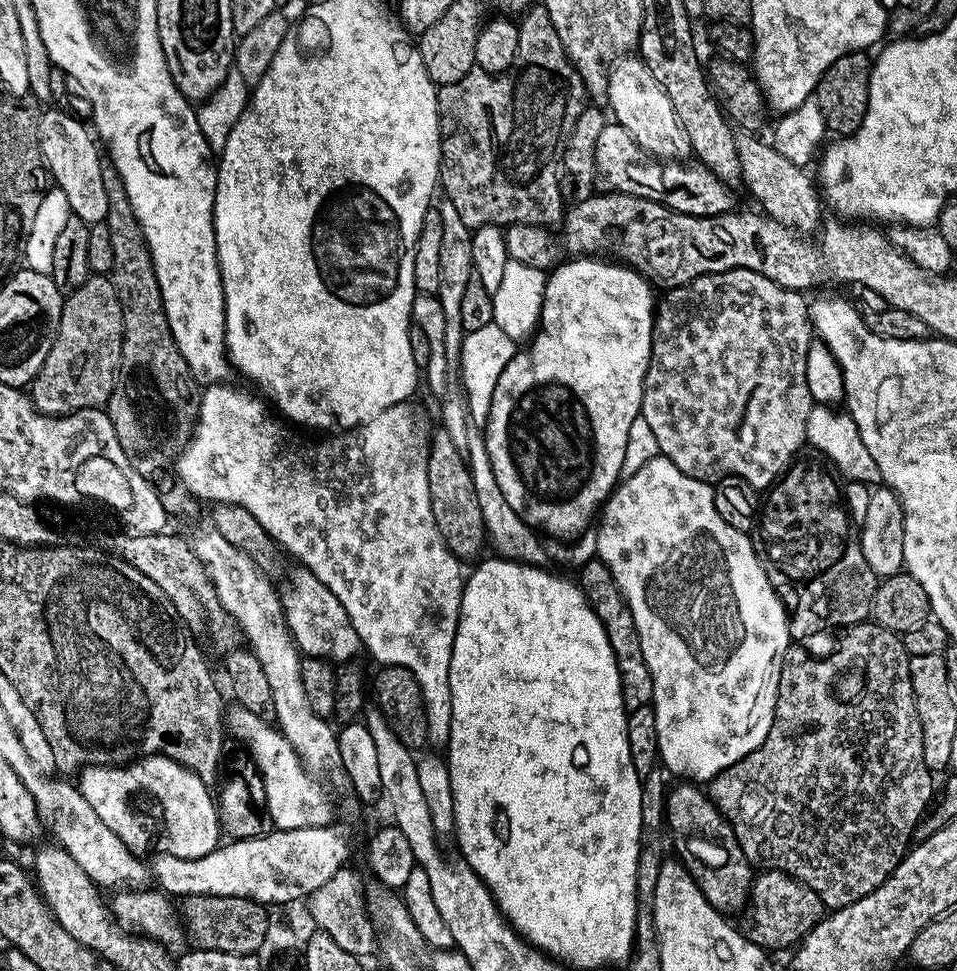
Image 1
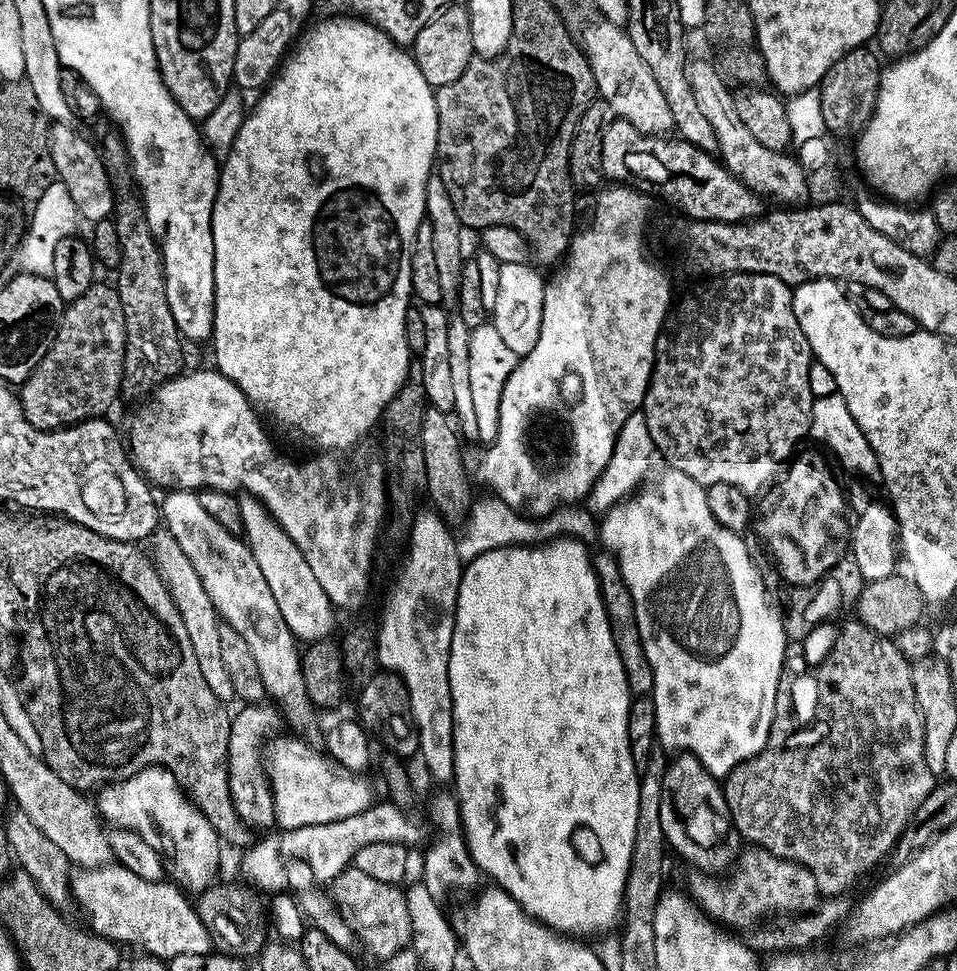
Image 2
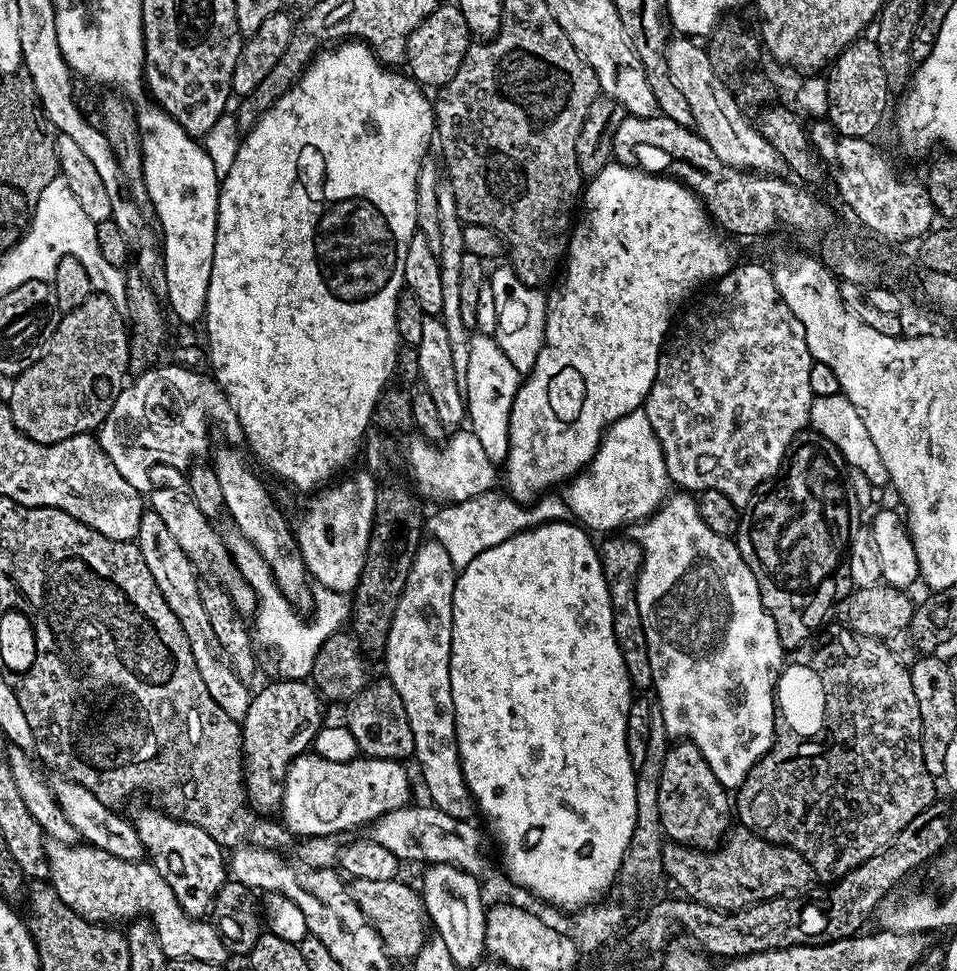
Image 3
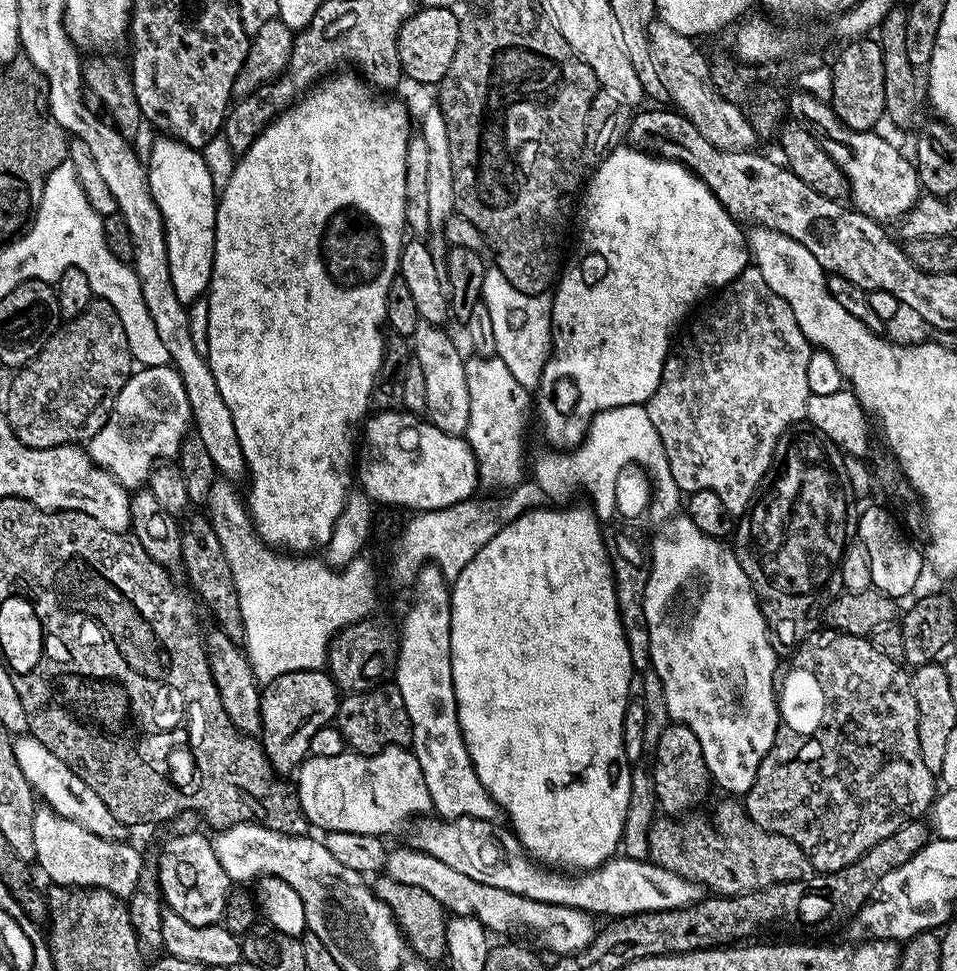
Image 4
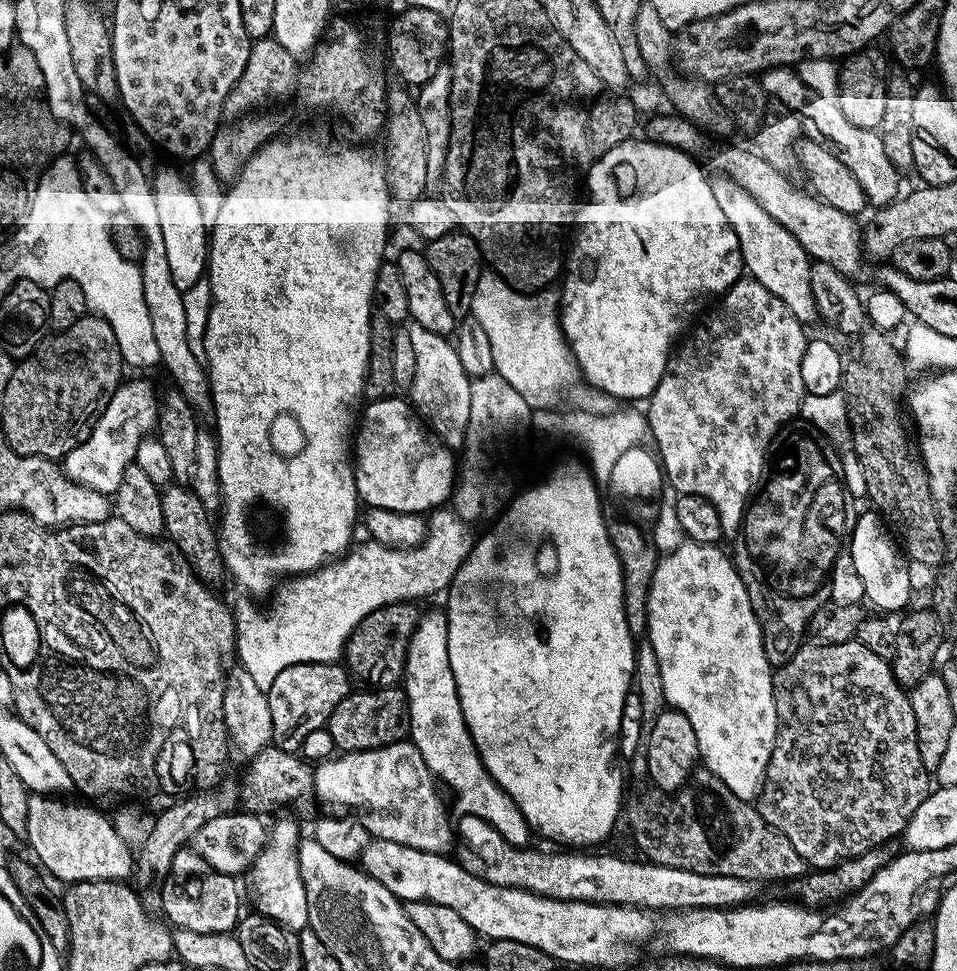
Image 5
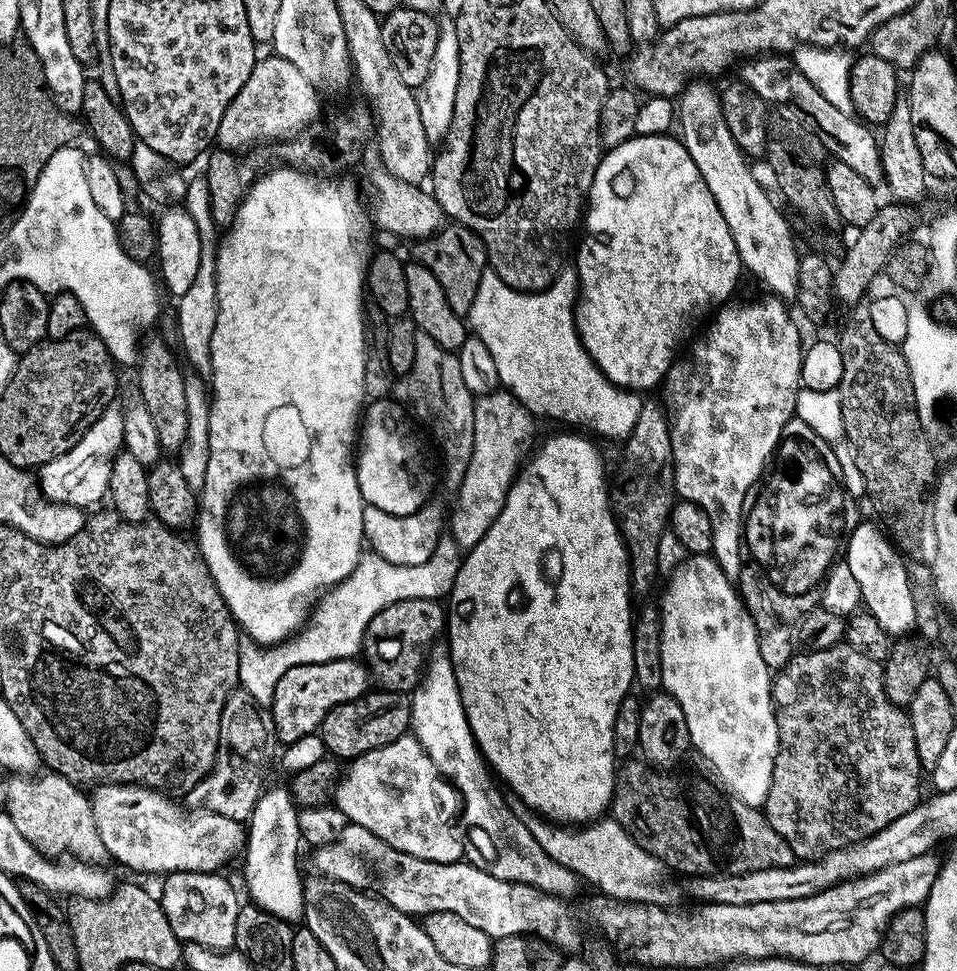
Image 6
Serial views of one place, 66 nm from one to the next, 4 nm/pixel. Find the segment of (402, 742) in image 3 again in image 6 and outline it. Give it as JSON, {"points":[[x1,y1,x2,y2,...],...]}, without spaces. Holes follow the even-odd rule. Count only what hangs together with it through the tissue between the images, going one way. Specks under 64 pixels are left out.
{"points":[[369,690,350,702,334,706,334,710,322,718,318,735,329,757,351,762,357,756,382,746,390,746,390,742,409,735,411,726,412,701,405,693]]}

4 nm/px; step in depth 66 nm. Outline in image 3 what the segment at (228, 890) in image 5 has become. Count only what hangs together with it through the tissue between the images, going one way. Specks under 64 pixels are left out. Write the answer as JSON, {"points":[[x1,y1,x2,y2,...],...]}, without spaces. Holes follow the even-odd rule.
{"points":[[148,808,134,817,134,825,144,843,145,853,158,862,160,873,174,890,186,914,193,918,207,917,226,879,225,849,206,830,185,823,164,810]]}

